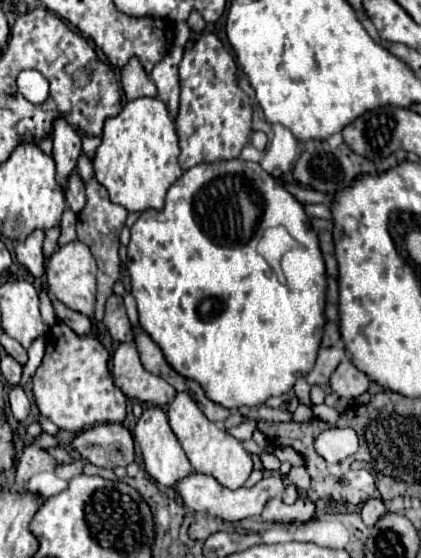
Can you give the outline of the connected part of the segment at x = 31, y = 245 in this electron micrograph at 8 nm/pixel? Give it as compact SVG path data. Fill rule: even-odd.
M34 230L24 242L16 242L16 246L14 246L16 260L36 278L44 274L42 242L44 242L44 232L42 230Z

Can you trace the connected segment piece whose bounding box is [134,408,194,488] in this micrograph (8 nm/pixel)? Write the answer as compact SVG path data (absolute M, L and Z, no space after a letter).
M146 408L144 414L140 416L140 420L136 422L136 428L134 428L134 440L138 442L140 446L140 452L142 452L142 458L144 458L144 468L146 472L162 486L166 488L174 488L178 484L178 480L184 480L186 476L192 476L194 470L182 450L182 446L178 444L170 424L168 424L168 418L164 414L162 408Z

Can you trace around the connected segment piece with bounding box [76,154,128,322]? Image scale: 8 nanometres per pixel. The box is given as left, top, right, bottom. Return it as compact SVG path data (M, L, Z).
M82 154L80 160L78 160L78 172L80 172L80 176L86 180L86 198L88 198L88 204L86 204L84 210L78 214L76 232L78 232L78 240L90 248L92 256L94 256L96 262L98 262L98 298L96 298L94 320L100 322L102 316L104 316L104 302L106 302L106 298L112 294L114 282L120 278L118 248L120 248L120 232L122 232L122 228L124 228L128 210L122 208L122 206L118 206L118 204L112 204L112 202L110 202L106 188L104 188L102 184L98 184L96 178L94 178L92 162L90 162L84 154Z

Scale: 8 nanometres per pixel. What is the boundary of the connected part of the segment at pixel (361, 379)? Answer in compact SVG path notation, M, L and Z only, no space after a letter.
M344 358L330 378L330 388L342 398L358 398L370 388L370 378Z

